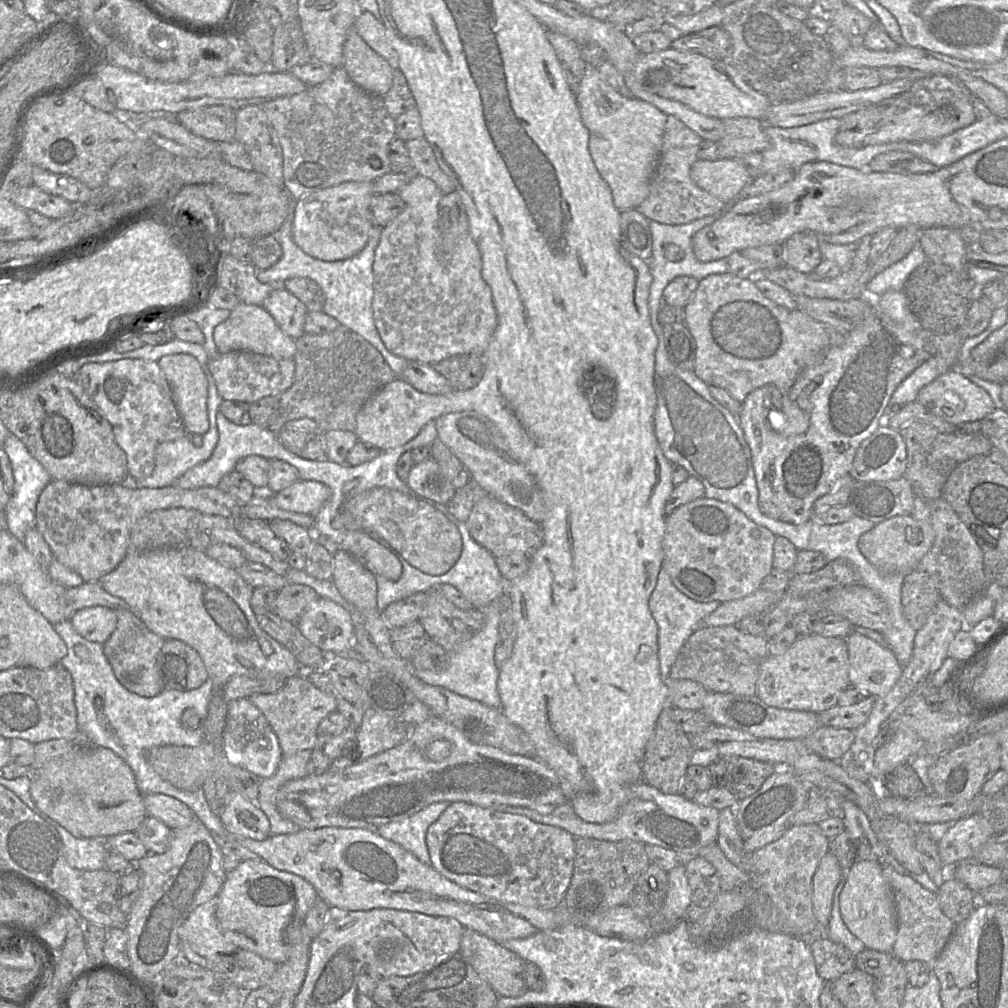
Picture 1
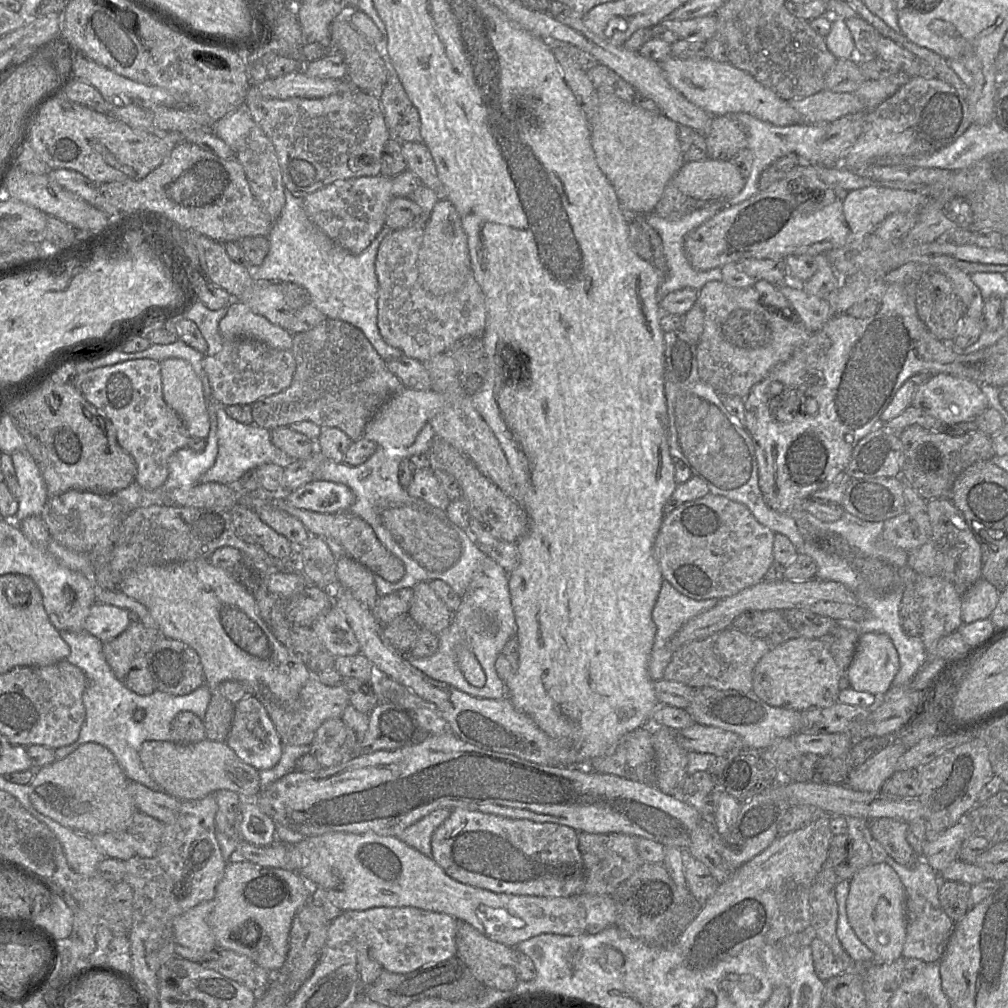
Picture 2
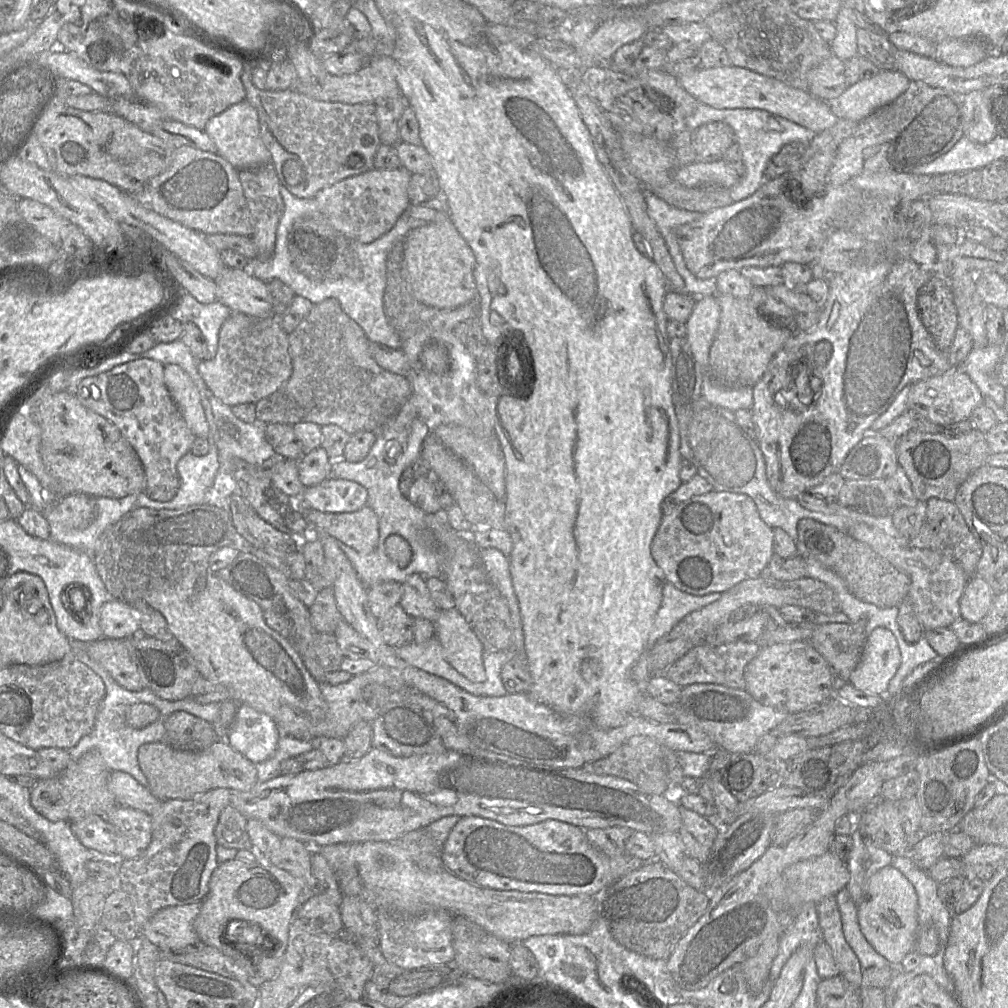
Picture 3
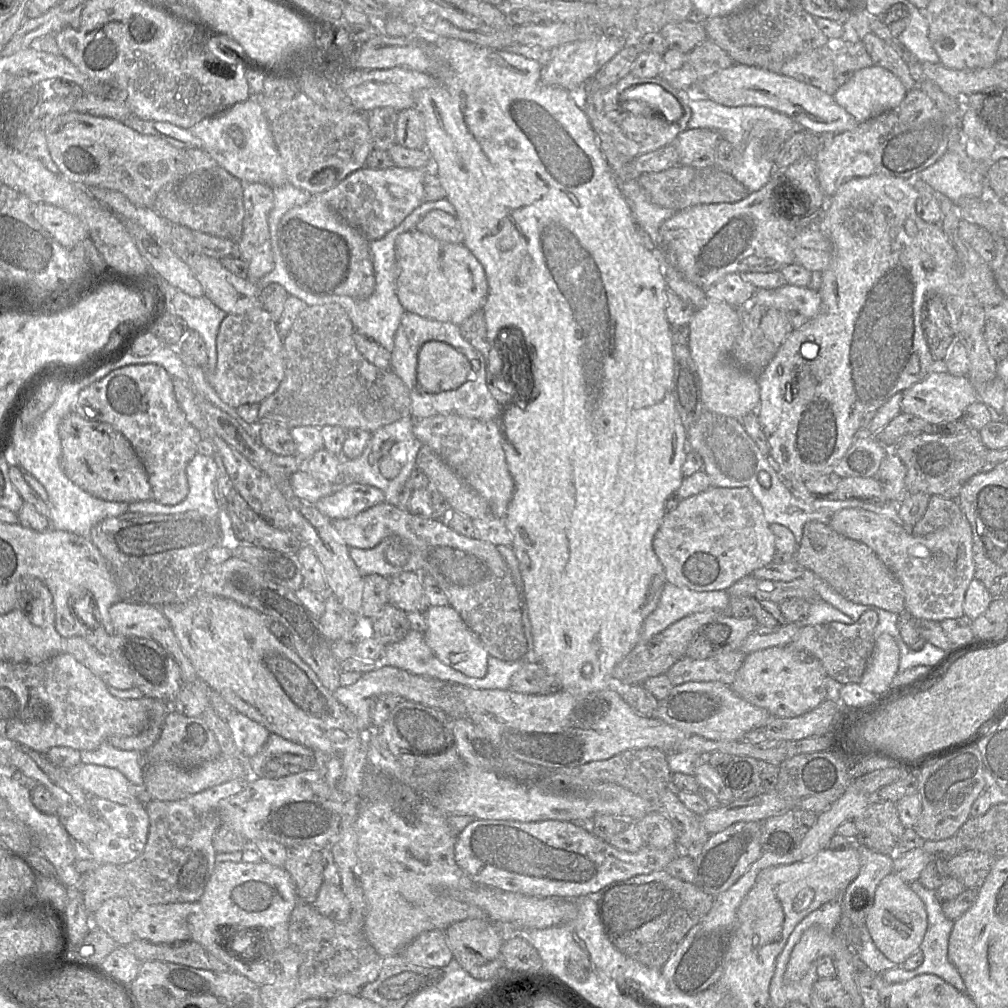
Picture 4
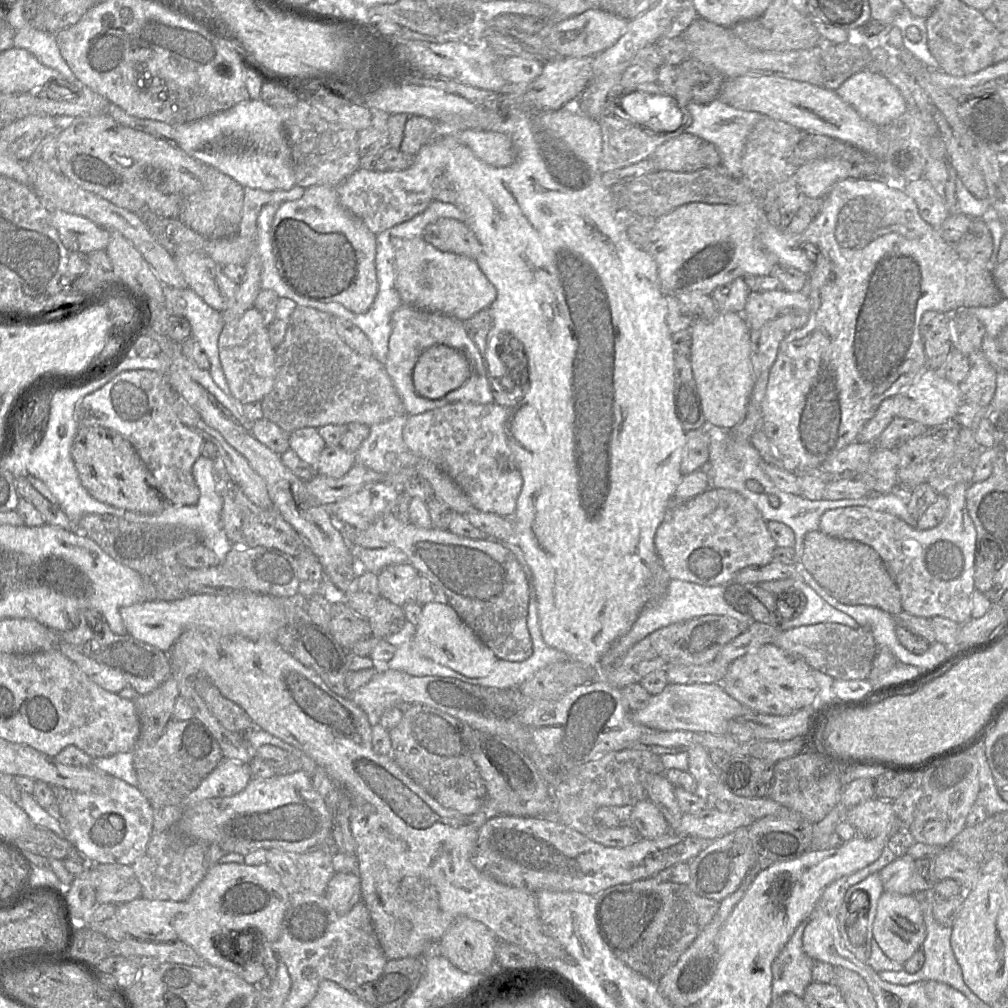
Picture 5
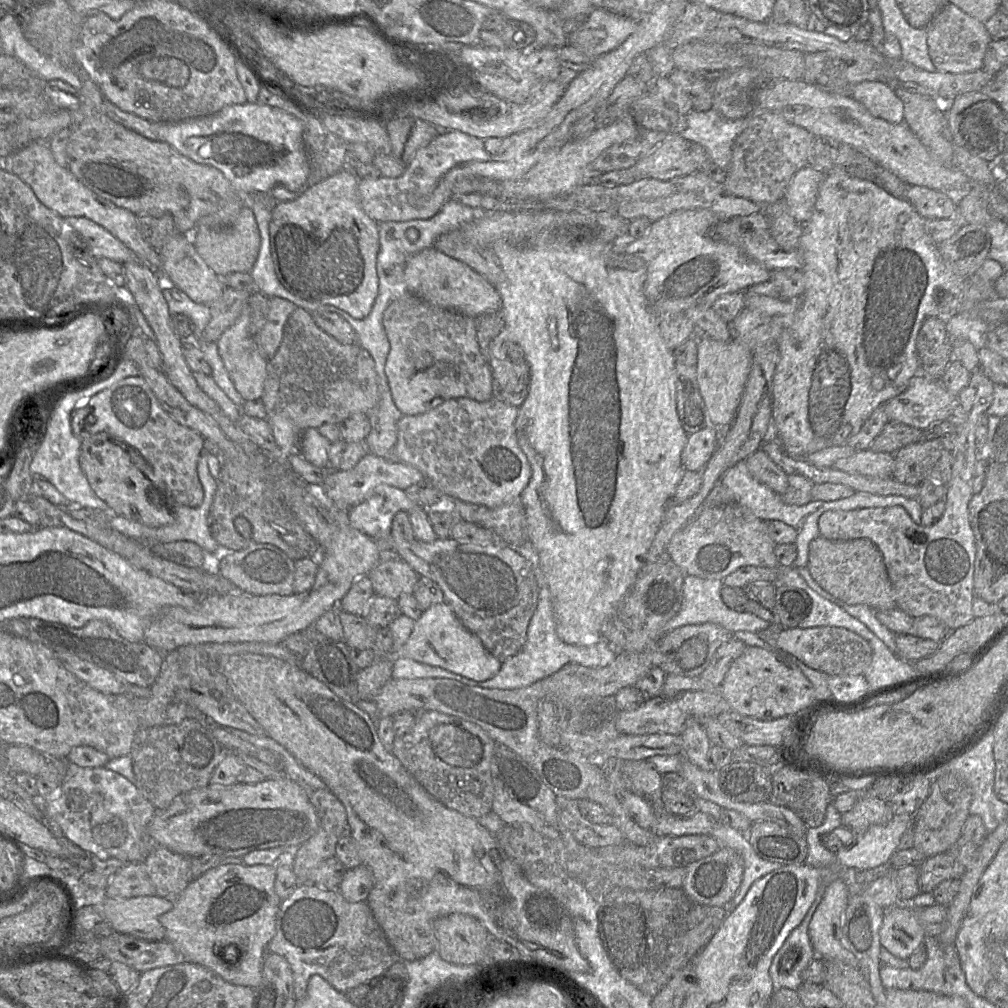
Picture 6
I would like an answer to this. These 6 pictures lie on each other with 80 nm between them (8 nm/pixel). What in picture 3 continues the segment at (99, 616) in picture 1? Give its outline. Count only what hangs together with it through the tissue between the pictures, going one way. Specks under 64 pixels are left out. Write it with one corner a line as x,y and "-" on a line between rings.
111,599
102,605
99,625
103,638
130,638
141,632
138,611
121,600

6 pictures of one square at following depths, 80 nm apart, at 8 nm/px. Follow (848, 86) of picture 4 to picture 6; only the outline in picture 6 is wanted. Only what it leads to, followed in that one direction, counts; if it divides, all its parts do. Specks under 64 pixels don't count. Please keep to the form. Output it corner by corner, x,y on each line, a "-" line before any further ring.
874,80
854,85
850,96
862,103
875,117
893,124
904,119
904,103
896,92
885,82

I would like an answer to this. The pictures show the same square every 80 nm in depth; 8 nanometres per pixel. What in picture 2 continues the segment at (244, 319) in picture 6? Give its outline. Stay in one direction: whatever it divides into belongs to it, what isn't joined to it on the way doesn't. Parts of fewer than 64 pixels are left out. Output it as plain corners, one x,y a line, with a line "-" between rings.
250,338
225,339
223,347
214,356
205,356
202,366
208,376
213,395
224,406
250,404
287,389
293,379
296,363
292,350
279,350

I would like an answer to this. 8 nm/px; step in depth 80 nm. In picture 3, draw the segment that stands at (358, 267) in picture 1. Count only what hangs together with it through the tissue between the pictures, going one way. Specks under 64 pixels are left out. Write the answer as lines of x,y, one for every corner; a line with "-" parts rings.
283,185
280,186
280,194
284,203
284,212
277,227
274,251
268,259
257,258
252,260
250,269
255,278
267,282
272,297
273,315
282,317
288,311
295,295
308,299
314,305
333,298
339,302
342,310
362,328
371,342
385,345
391,349
401,349
401,339
385,316
383,296
386,287
387,255
391,247
396,242
404,240
405,236
411,231
410,216
407,210
397,220
392,229
377,240
367,244
351,242
351,248
361,264
362,276
360,279
350,277
312,279
294,267
288,249
288,235
297,222
303,219
322,219
324,217
319,212
314,197
297,198

